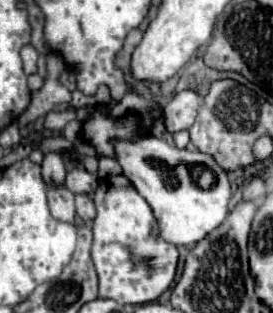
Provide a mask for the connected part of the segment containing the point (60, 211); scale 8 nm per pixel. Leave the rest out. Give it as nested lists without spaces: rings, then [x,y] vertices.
[[[47,187],[47,199],[51,215],[59,221],[75,221],[75,195],[67,187]]]

